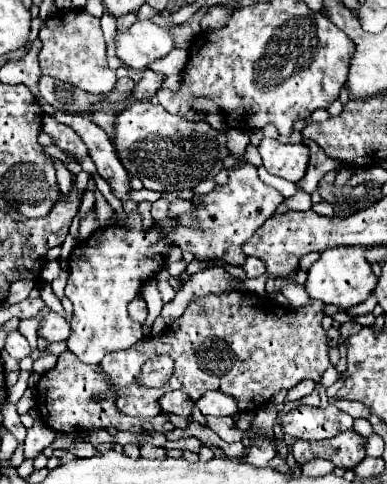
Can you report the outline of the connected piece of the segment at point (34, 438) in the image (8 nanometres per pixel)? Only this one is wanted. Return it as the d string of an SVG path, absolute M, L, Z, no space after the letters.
M35 421L35 425L31 429L27 429L27 437L25 437L25 457L33 459L37 457L47 445L53 443L55 431L47 425L43 425L43 421Z

